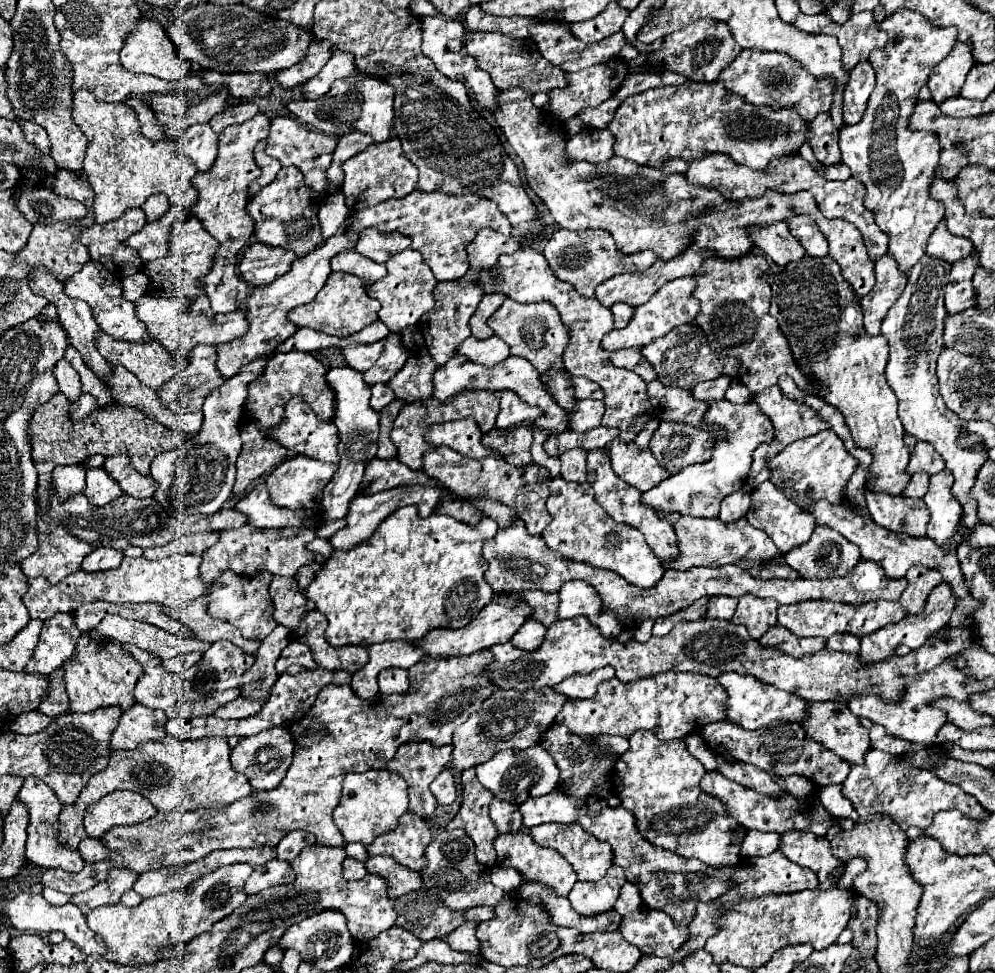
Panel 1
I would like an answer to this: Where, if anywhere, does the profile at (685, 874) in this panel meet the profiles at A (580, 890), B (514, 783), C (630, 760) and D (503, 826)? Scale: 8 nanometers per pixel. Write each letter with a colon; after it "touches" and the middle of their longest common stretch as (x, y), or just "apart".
A: touches (622, 869)
B: touches (536, 796)
C: touches (666, 848)
D: touches (521, 816)

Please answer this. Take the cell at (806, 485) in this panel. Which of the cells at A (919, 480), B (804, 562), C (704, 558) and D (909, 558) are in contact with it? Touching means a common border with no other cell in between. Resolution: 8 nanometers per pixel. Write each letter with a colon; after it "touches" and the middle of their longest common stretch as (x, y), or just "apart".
A: apart
B: apart
C: apart
D: touches (827, 500)

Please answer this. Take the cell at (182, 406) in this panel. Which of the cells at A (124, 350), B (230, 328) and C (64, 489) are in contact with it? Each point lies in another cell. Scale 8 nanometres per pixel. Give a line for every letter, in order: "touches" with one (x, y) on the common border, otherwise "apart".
A: touches (173, 376)
B: touches (199, 344)
C: apart

